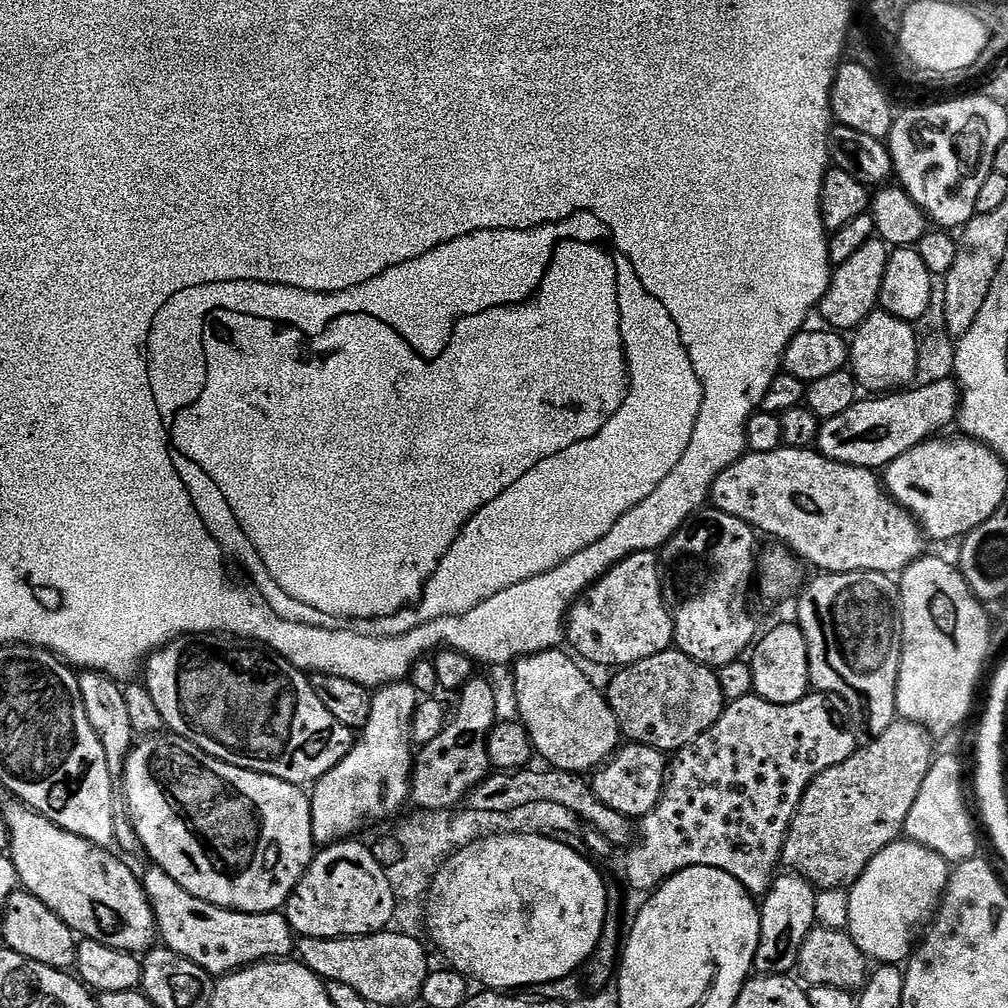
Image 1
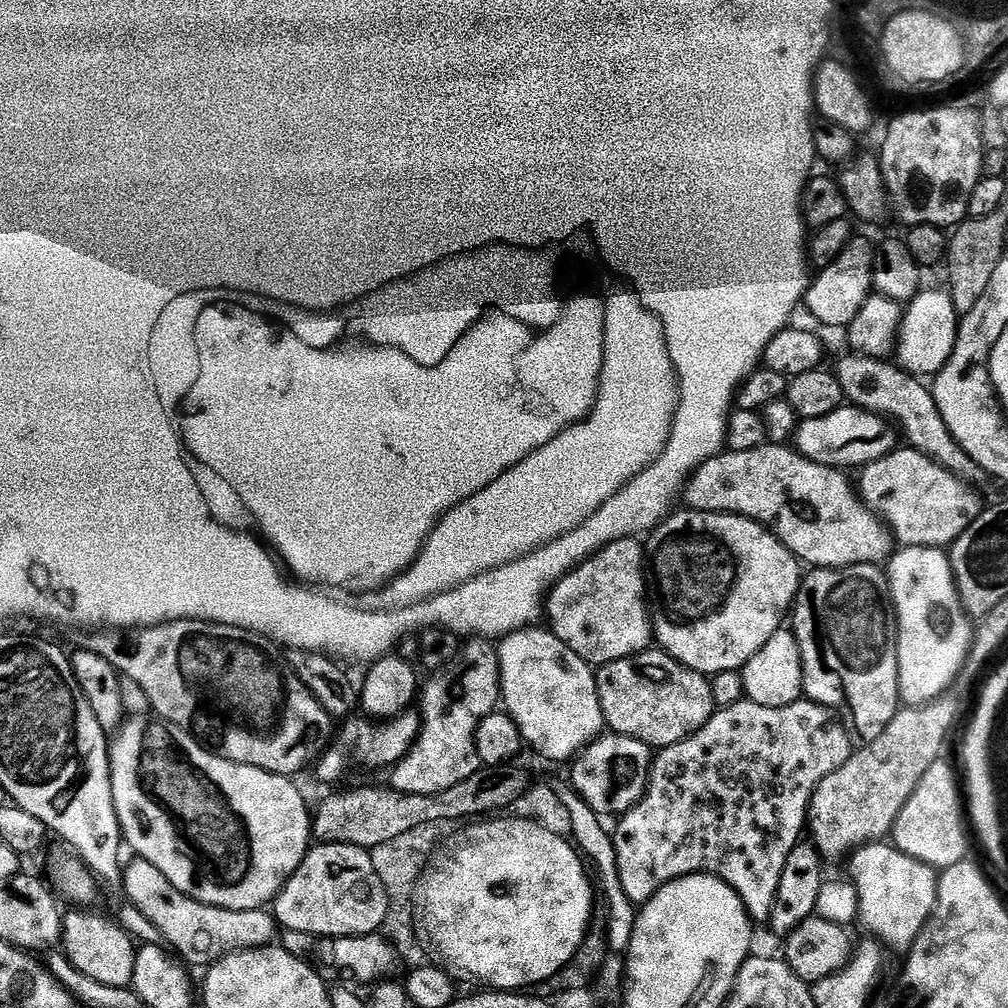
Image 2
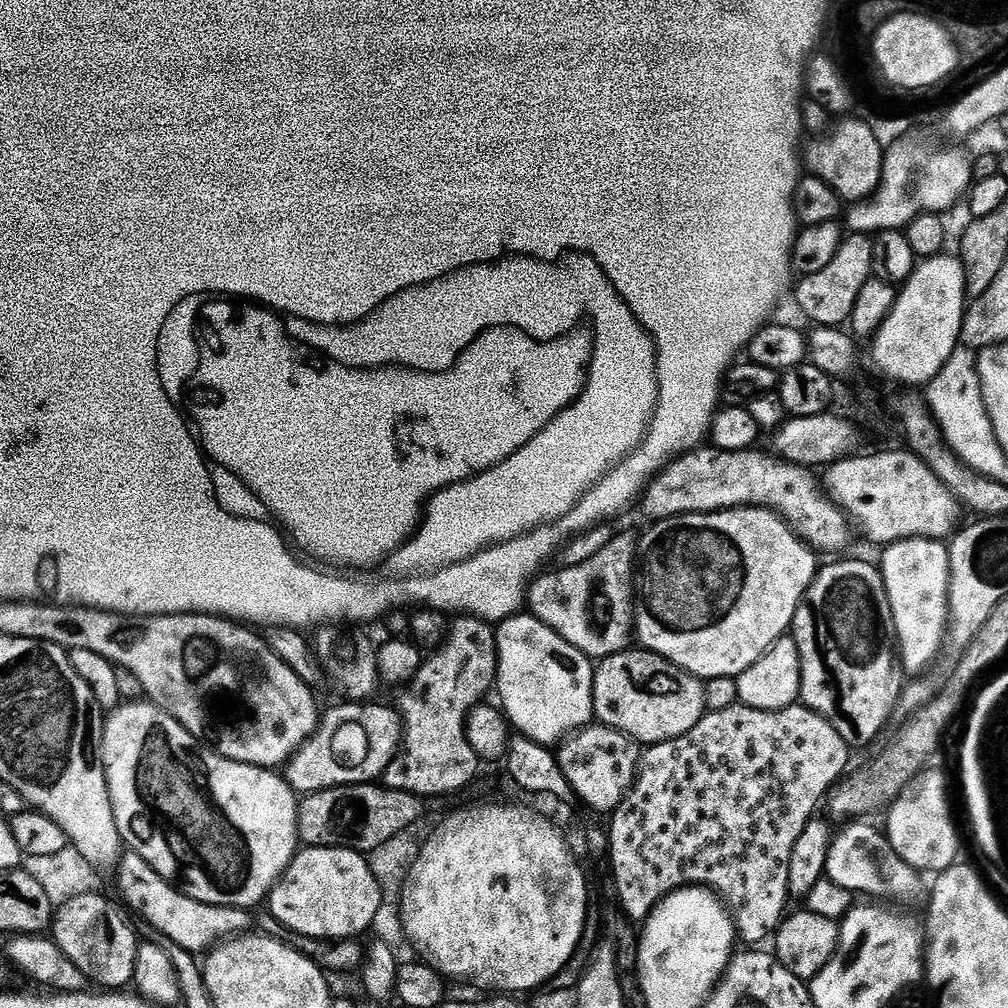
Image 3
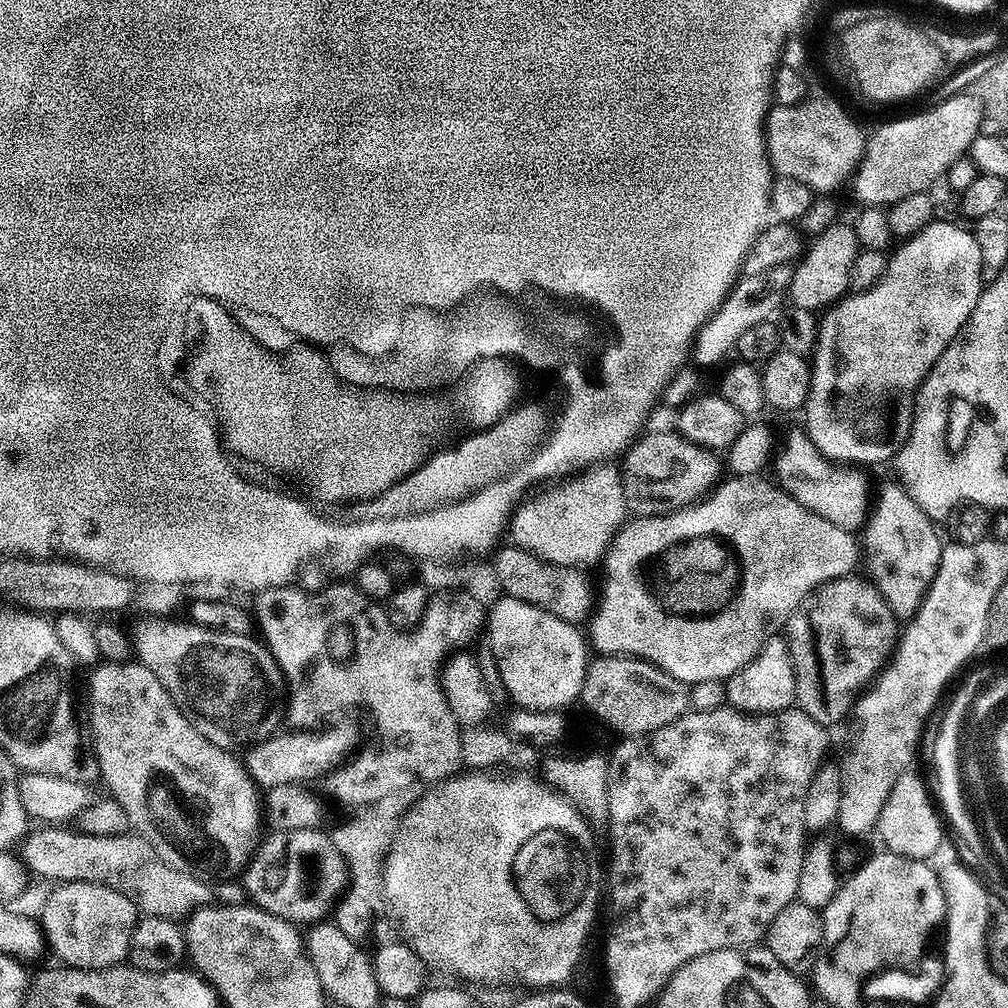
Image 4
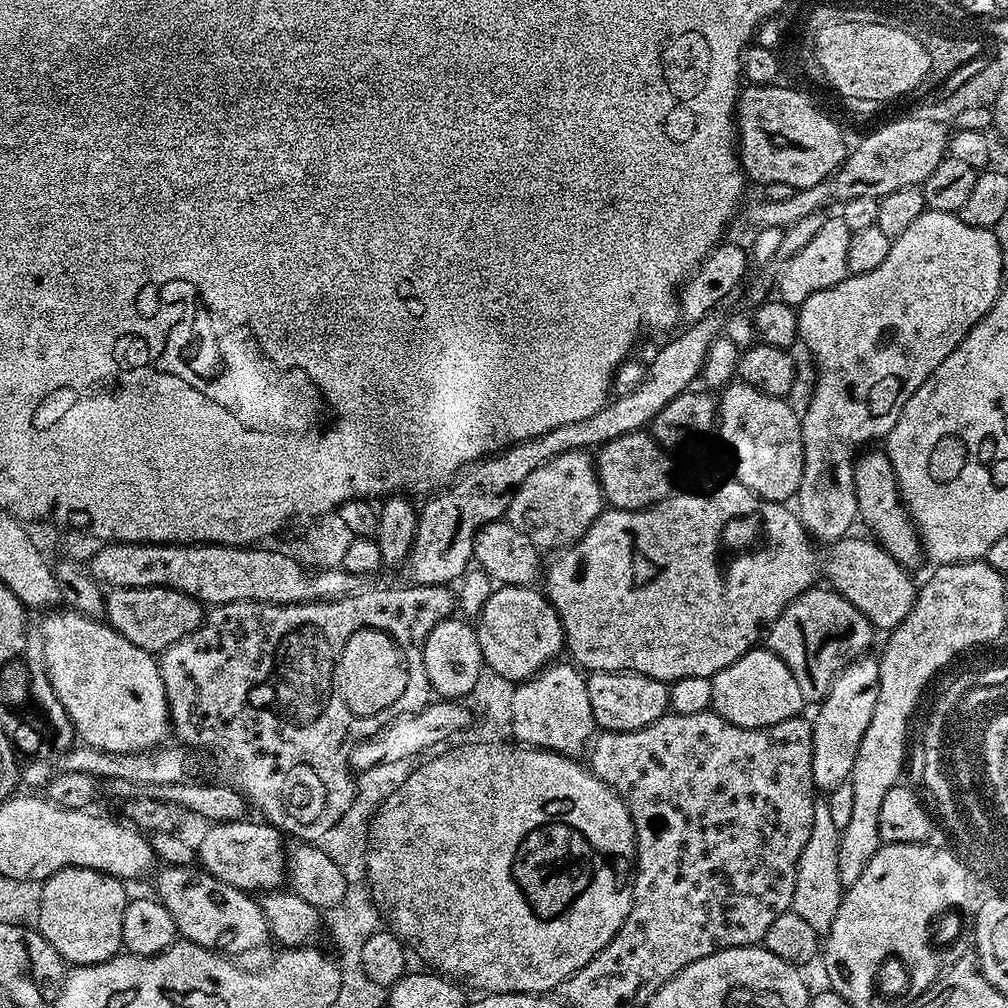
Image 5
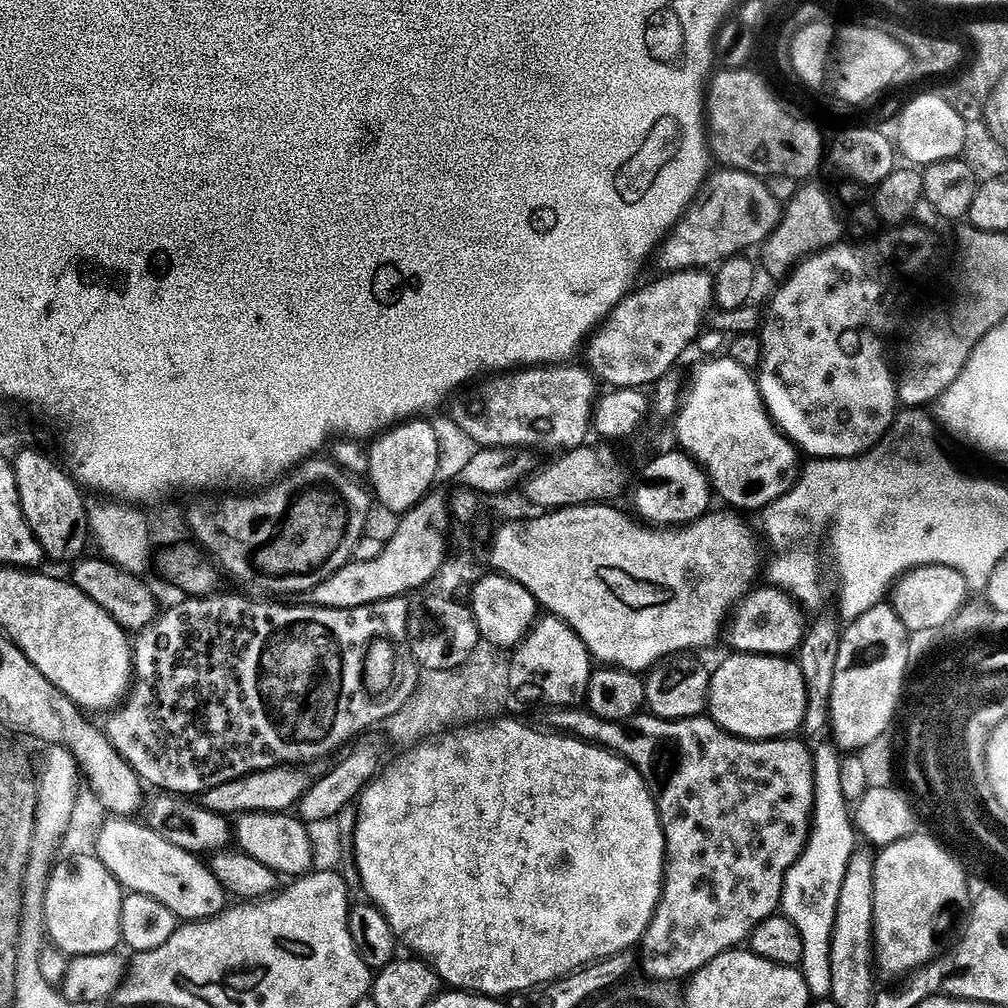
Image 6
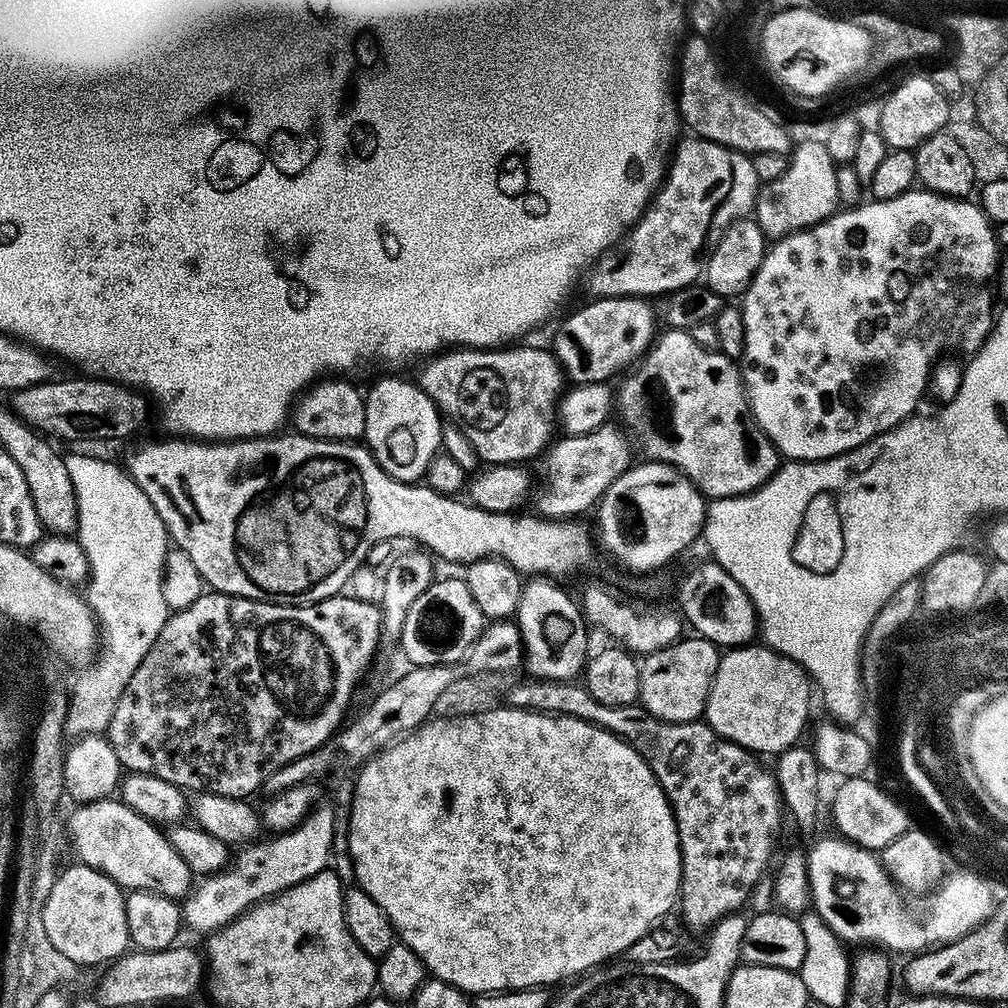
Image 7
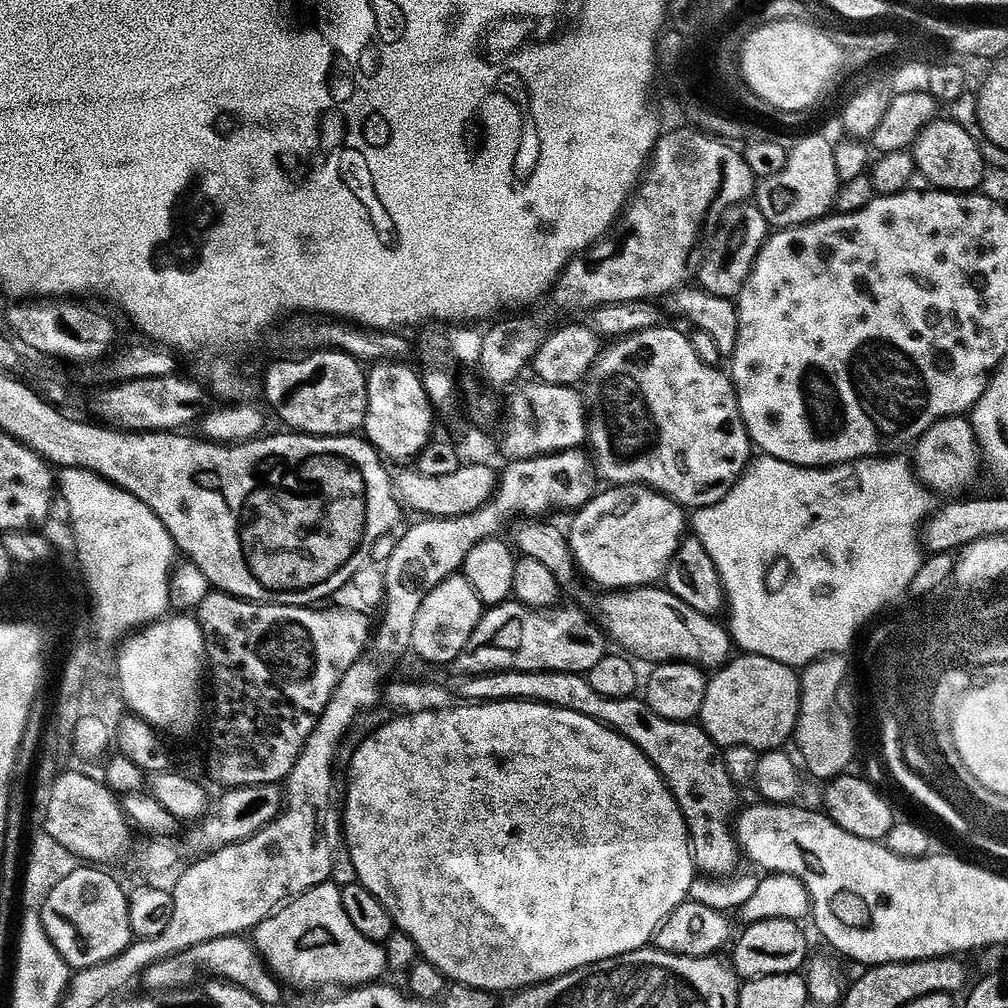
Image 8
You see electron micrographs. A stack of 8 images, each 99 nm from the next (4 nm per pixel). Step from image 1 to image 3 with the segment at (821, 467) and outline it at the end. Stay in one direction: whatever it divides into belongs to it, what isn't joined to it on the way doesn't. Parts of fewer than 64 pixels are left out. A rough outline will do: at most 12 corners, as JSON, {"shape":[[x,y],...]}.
{"shape":[[701,446],[648,481],[649,521],[769,508],[817,553],[854,528],[811,467]]}

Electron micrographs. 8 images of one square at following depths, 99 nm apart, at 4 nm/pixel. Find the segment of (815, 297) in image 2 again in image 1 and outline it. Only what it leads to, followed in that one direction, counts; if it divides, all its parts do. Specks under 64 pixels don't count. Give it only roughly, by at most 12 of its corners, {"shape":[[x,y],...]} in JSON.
{"shape":[[873,238],[832,273],[818,316],[855,330],[877,311],[890,248]]}

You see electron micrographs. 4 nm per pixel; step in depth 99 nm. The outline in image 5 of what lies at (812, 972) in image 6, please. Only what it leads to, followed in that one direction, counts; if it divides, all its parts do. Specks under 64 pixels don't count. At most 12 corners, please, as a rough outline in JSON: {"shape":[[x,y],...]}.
{"shape":[[817,803],[792,903],[821,934],[842,903],[842,831]]}

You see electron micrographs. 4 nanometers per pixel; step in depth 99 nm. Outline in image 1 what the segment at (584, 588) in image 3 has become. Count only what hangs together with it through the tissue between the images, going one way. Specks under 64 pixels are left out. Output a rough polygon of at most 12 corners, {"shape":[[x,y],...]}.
{"shape":[[657,553],[569,607],[566,640],[611,670],[674,644]]}

